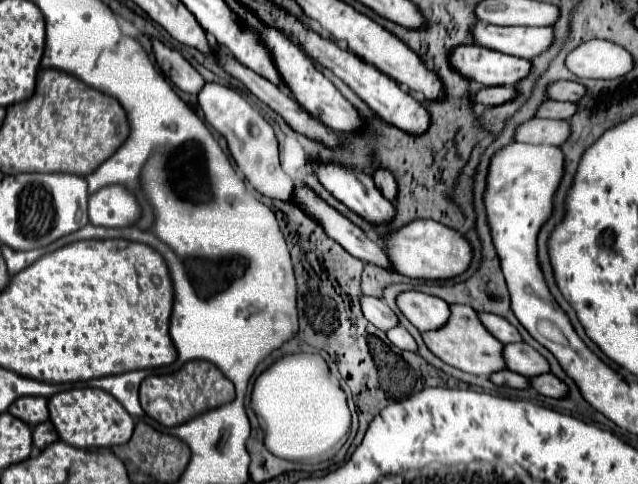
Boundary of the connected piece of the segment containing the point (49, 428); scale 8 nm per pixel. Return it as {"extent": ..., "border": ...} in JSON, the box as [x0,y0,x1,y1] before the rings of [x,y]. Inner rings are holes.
{"extent":[32,422,58,450],"border":[[[52,422],[38,424],[38,426],[34,428],[32,434],[34,434],[34,446],[38,446],[40,450],[46,448],[48,444],[52,444],[52,442],[58,440],[58,432],[56,432],[56,428],[54,428]]]}

